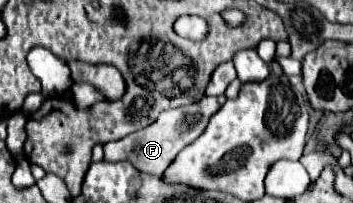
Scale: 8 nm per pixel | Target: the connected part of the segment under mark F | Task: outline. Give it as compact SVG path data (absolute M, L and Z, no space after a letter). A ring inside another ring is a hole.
M205 95L201 101L195 101L191 105L163 111L159 115L159 119L155 123L151 123L149 127L135 131L119 141L107 143L105 145L105 159L109 159L109 161L125 161L127 159L127 161L133 161L133 165L137 165L137 169L141 169L145 173L163 173L173 163L177 153L183 147L187 147L189 143L193 143L205 131L209 117L213 113L217 113L225 101L227 101L225 95L217 95L217 97Z

